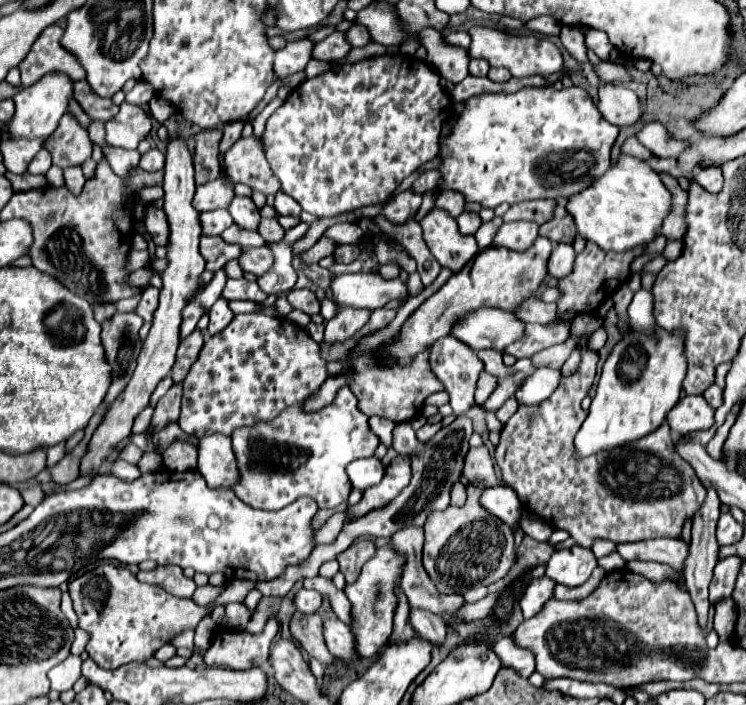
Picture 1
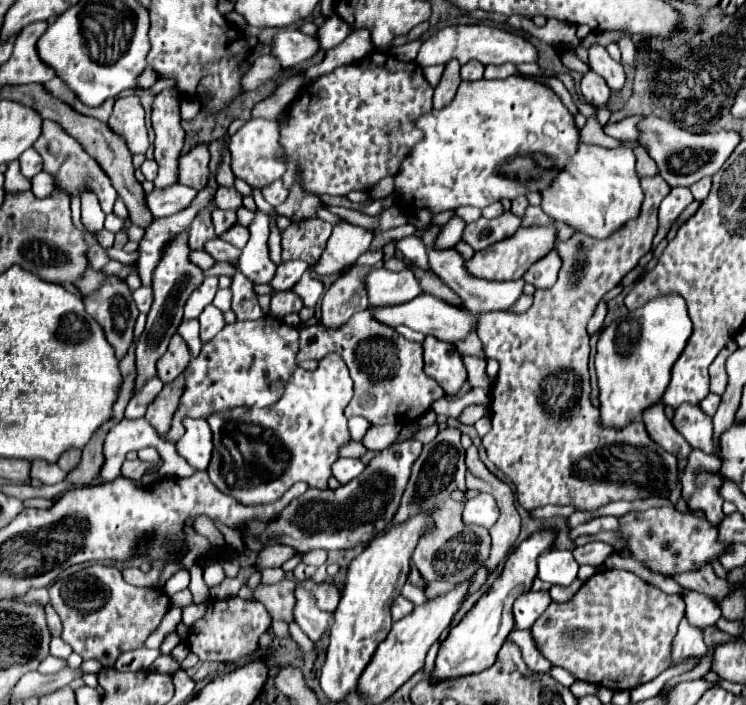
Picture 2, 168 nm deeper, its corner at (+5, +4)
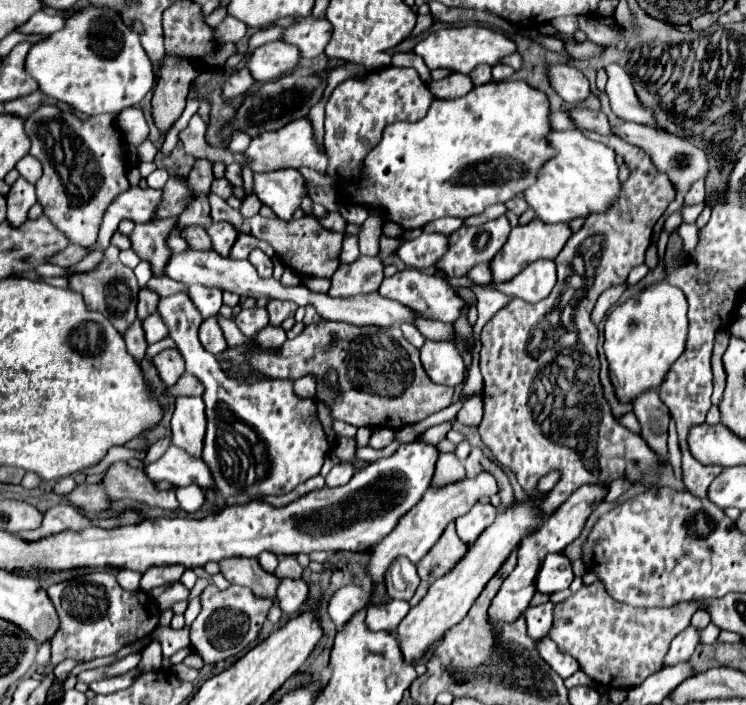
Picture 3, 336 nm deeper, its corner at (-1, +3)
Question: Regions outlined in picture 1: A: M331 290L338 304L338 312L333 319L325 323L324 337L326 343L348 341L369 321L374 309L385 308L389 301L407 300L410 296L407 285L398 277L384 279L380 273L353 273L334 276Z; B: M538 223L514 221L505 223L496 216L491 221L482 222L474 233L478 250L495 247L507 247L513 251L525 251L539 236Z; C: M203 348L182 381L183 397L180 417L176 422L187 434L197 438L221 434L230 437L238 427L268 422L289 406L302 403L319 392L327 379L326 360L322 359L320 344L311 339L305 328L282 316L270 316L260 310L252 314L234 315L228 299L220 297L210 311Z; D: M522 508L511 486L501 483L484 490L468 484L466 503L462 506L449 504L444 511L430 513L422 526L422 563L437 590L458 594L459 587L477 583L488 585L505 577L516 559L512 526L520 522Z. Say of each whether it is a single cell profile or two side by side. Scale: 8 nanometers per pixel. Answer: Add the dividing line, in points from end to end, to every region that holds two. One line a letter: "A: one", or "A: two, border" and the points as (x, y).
A: two, border (338, 306), (362, 307), (371, 311)
B: two, border (504, 222), (496, 229), (492, 237), (492, 245)
C: two, border (234, 315), (220, 331), (207, 335)
D: two, border (483, 489), (478, 502), (490, 514), (511, 526)

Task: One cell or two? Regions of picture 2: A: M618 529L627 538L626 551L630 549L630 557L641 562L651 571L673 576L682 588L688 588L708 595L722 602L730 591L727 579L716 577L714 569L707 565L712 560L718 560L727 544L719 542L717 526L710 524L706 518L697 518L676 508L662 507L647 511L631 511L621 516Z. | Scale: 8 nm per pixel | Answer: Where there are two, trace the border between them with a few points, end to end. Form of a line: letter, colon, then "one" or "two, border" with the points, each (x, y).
A: two, border (706, 564), (701, 564), (698, 567), (683, 570), (672, 575)

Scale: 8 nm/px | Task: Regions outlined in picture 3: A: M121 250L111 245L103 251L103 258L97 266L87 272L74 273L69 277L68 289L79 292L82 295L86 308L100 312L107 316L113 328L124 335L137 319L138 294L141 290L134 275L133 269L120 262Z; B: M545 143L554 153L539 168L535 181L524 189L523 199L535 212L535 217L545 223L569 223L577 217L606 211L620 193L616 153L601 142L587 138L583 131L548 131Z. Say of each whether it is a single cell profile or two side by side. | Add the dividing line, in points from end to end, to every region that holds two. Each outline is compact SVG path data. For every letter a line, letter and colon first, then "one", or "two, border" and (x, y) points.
A: one
B: one

